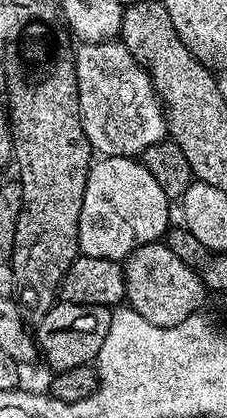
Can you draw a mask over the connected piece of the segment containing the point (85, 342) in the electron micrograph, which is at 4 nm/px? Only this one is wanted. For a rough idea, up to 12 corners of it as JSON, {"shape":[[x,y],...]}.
{"shape":[[58,301],[35,342],[50,372],[96,360],[112,307]]}

